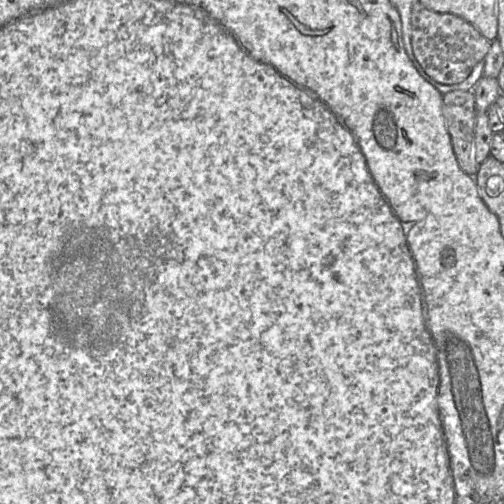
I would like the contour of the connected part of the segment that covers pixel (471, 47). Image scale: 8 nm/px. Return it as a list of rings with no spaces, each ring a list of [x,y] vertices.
[[[420,2],[414,3],[411,16],[411,43],[414,56],[424,71],[434,80],[445,85],[463,82],[473,68],[482,62],[492,42],[463,18],[428,9]]]

